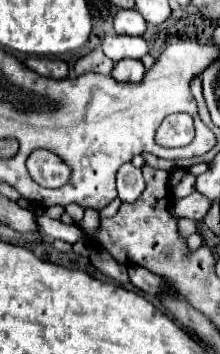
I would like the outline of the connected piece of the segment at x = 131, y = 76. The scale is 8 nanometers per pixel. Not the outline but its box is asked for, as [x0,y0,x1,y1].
[112,60,144,82]

